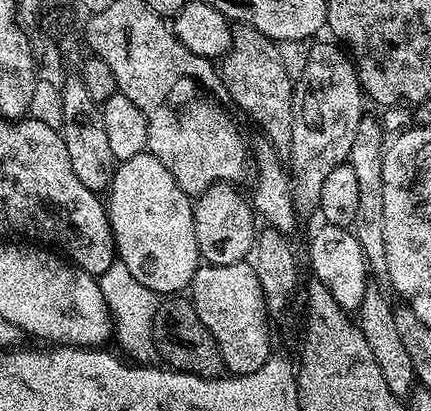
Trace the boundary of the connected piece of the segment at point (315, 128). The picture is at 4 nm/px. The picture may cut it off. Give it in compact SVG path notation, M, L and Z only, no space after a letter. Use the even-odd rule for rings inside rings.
M327 42L311 47L293 86L294 122L288 172L292 201L300 215L319 210L322 184L332 169L347 162L358 122L364 114L363 88L353 60L337 44Z

